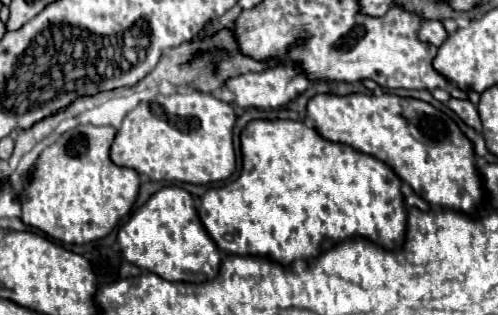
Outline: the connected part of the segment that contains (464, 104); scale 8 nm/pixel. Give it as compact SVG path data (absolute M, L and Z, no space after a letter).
M451 98L447 102L447 106L465 122L469 124L471 128L475 128L477 132L481 132L481 120L479 120L479 114L477 114L477 108L469 102L469 100L457 100L457 98Z

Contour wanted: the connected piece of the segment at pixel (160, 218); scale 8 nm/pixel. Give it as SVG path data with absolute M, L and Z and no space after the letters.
M165 186L155 192L119 228L117 240L121 244L123 256L129 262L149 272L155 272L165 280L205 282L215 278L219 272L219 248L203 228L195 210L193 196L179 186Z

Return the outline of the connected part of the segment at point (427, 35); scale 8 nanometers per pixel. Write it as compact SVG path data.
M425 20L419 30L419 40L429 42L433 46L441 46L447 38L447 30L439 20Z

